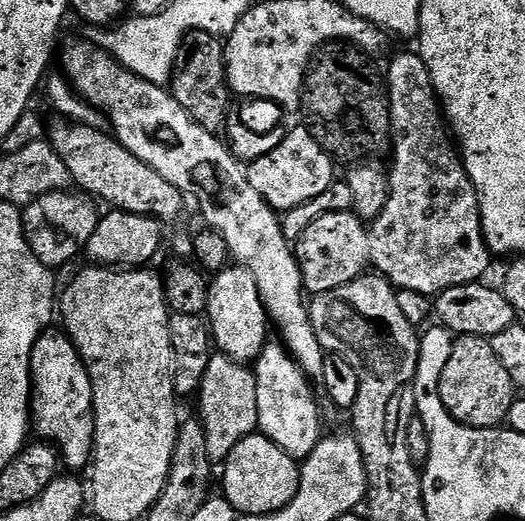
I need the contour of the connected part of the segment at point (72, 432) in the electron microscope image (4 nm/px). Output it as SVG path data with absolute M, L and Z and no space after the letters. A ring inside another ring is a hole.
M49 327L42 335L38 338L38 342L34 342L34 350L32 351L32 398L30 401L30 424L36 432L41 441L47 442L53 445L57 452L60 453L60 458L63 467L68 470L76 470L72 468L84 468L89 467L92 450L96 443L96 415L92 413L92 383L88 377L88 371L84 365L84 359L80 356L80 351L74 346L74 342L68 337L68 333L61 330L59 327Z

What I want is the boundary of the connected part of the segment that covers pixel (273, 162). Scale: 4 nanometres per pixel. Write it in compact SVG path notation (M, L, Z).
M299 126L291 132L285 131L282 142L270 150L270 154L262 154L262 158L251 161L247 165L250 186L262 194L262 198L277 213L287 214L293 208L310 202L310 198L318 198L322 190L329 188L334 183L332 176L333 157L308 132L307 127Z

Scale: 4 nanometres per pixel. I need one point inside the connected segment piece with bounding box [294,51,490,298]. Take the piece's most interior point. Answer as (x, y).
(429, 238)

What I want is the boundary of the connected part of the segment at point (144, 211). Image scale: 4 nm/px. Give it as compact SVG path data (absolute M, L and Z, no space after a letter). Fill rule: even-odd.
M56 118L56 120L47 125L46 139L51 144L52 149L59 154L66 168L71 174L73 185L83 193L108 203L115 211L126 213L142 214L143 216L152 216L161 223L167 224L179 218L180 206L186 201L185 193L180 192L177 187L170 185L162 175L150 166L136 158L134 154L122 146L115 135L103 132L103 127L93 126L91 124L78 124L67 118Z

